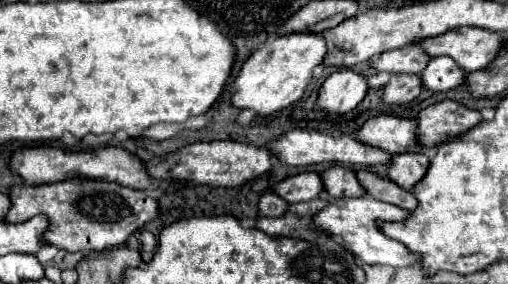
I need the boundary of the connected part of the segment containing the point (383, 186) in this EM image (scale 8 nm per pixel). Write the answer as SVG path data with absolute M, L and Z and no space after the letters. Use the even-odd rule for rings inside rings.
M361 169L361 171L357 171L357 179L373 199L393 203L393 205L397 205L401 209L407 209L407 211L413 211L419 205L413 191L407 191L407 189L399 187L397 183L393 183L391 179L383 179L373 171Z

